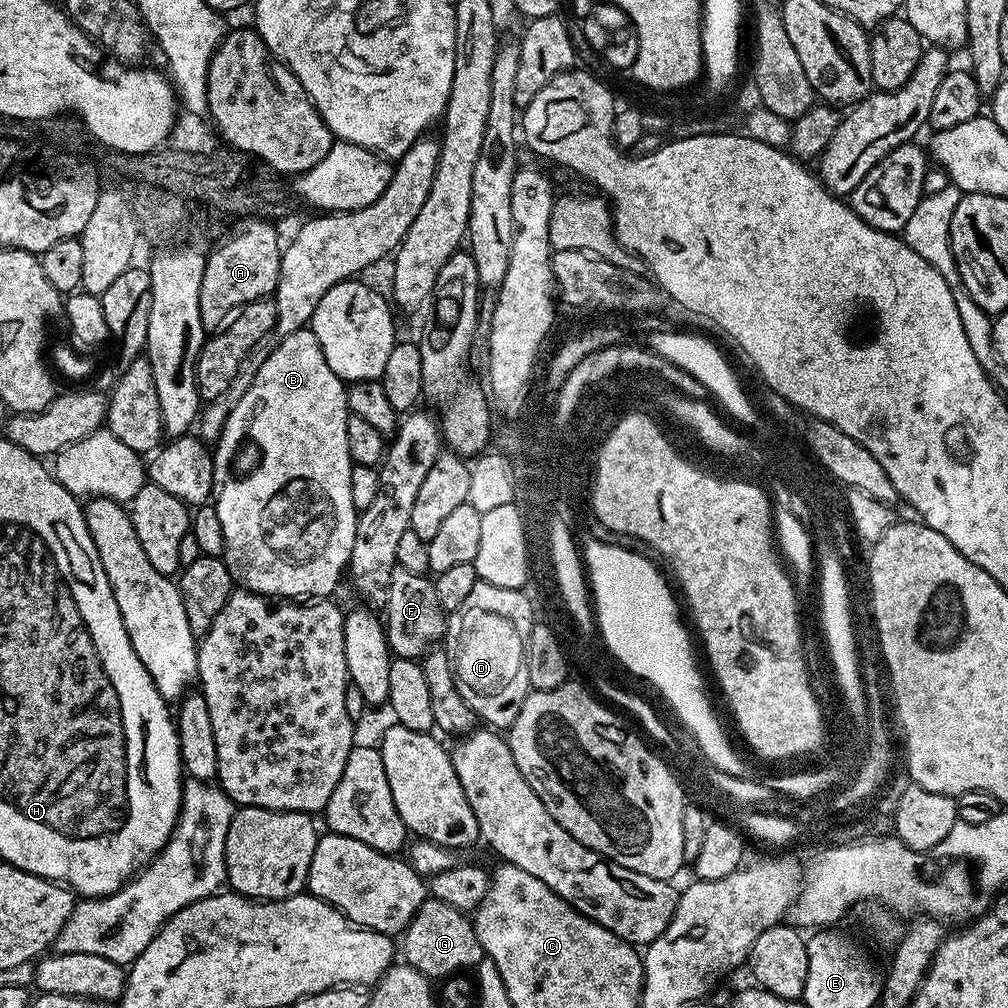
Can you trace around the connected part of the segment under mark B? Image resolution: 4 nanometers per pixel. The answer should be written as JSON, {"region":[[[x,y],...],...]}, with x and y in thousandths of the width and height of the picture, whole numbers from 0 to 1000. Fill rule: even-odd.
{"region":[[[303,323],[292,331],[281,334],[275,345],[266,350],[264,359],[256,367],[252,379],[236,395],[236,399],[228,407],[218,433],[212,438],[210,457],[212,458],[212,482],[210,490],[216,506],[216,514],[220,518],[220,534],[222,535],[221,558],[228,565],[231,580],[258,591],[267,593],[325,593],[337,579],[337,570],[342,570],[347,550],[351,546],[351,530],[355,505],[351,502],[351,494],[347,494],[347,470],[349,455],[347,454],[347,438],[343,438],[343,419],[347,412],[345,407],[345,386],[342,378],[327,367],[327,359],[323,359],[323,351],[319,351],[319,343],[309,324]]]}

